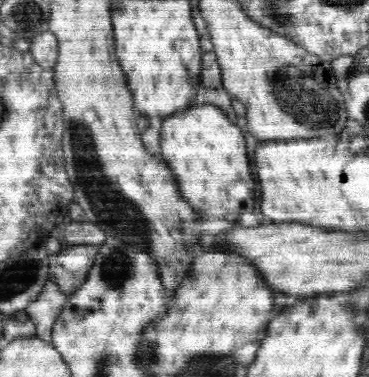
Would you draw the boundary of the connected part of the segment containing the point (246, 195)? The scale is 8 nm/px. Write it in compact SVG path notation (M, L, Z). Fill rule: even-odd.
M204 103L178 111L162 121L160 157L167 162L183 197L205 217L223 217L237 221L245 211L255 205L255 181L249 175L249 157L245 135L227 114L213 104ZM223 207L223 209L209 209Z

